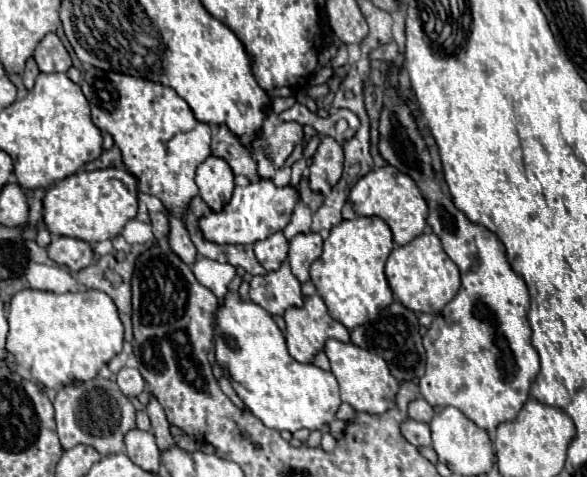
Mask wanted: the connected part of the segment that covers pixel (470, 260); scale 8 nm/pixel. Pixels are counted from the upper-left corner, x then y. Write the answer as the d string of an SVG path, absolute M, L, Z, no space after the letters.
M392 68L390 72L390 86L388 86L388 98L384 100L384 108L380 112L380 154L382 158L398 168L400 172L408 174L418 188L422 190L426 202L428 202L428 226L432 232L442 240L444 252L450 256L450 260L460 268L462 274L462 286L454 300L450 300L440 314L436 314L432 326L428 328L424 336L424 348L426 348L426 374L420 378L420 392L424 400L432 406L454 406L464 416L468 416L472 422L476 422L480 428L488 430L490 436L494 436L494 430L500 422L514 420L518 410L524 406L524 402L530 396L530 384L536 378L540 370L538 352L532 346L532 330L528 324L528 308L530 308L530 296L524 280L510 268L506 260L504 246L500 240L488 232L486 228L472 224L464 212L460 212L450 194L446 192L444 180L440 180L434 174L432 158L426 146L424 136L420 134L410 108L400 102L394 86L398 84L398 70Z

